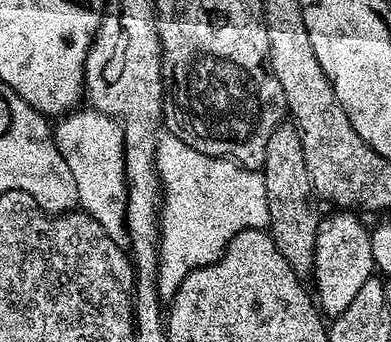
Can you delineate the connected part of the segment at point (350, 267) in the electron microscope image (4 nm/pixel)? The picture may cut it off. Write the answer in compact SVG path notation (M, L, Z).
M333 210L318 221L316 254L313 263L313 285L320 311L329 318L336 318L351 304L365 281L374 275L374 258L371 253L370 229L350 210Z

